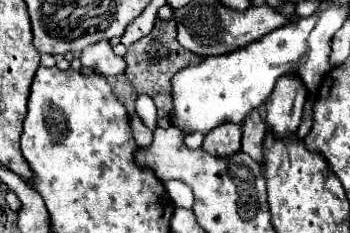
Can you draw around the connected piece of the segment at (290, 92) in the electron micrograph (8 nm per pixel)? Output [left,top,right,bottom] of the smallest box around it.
[266,75,308,137]

